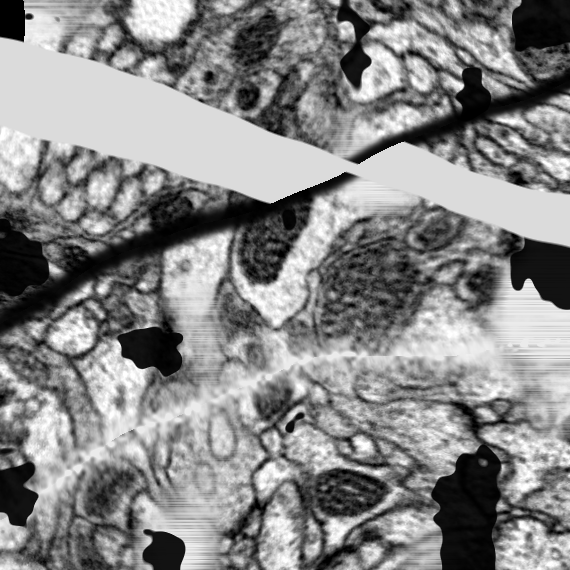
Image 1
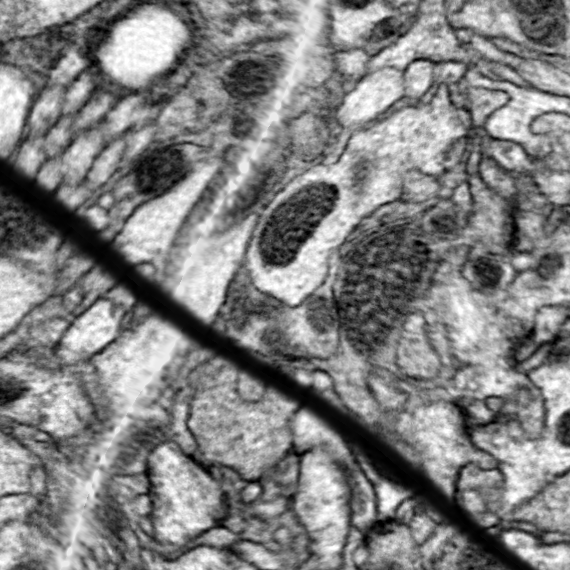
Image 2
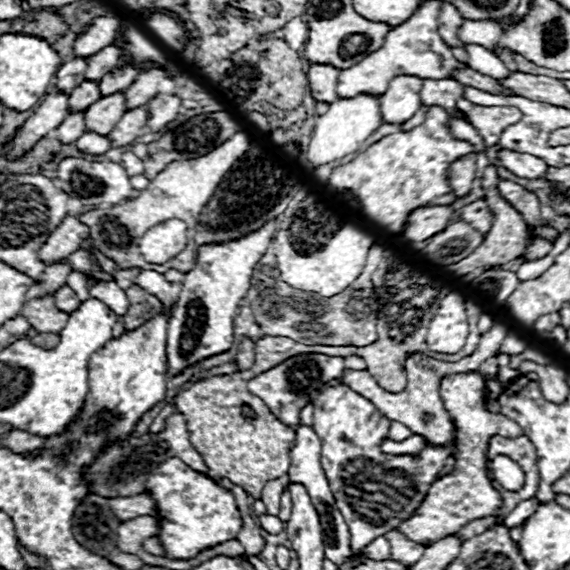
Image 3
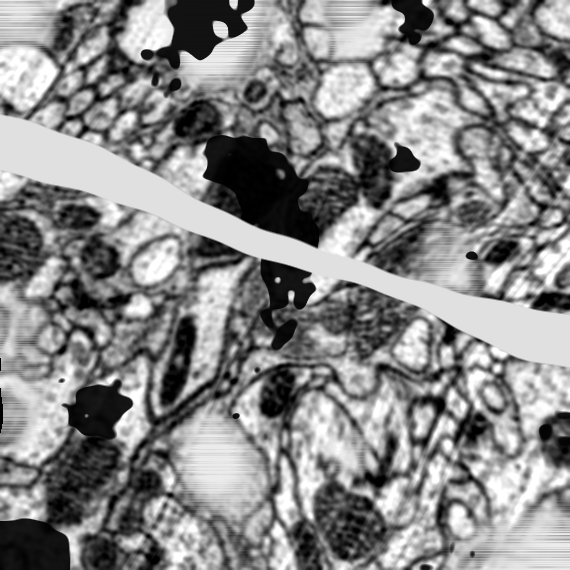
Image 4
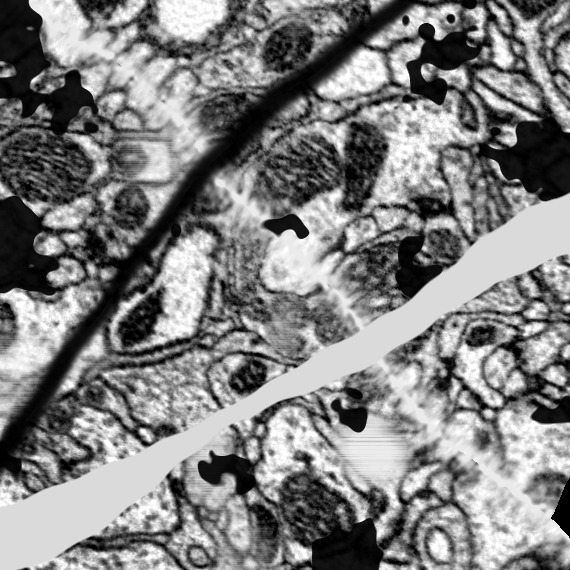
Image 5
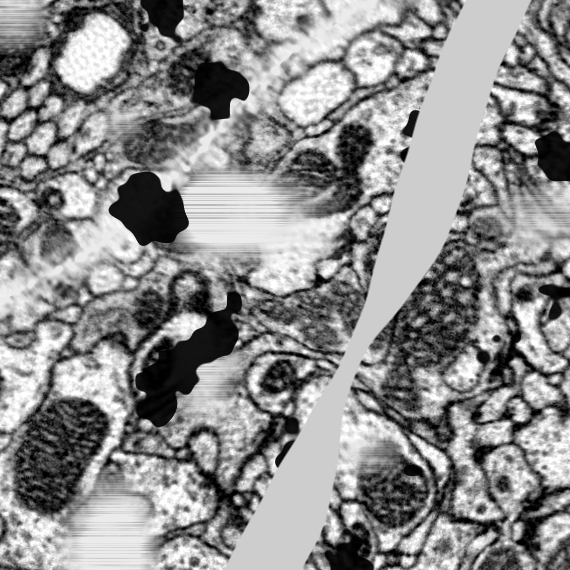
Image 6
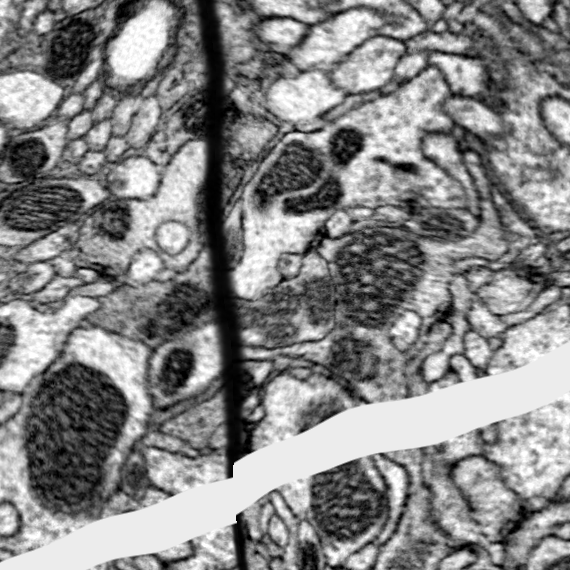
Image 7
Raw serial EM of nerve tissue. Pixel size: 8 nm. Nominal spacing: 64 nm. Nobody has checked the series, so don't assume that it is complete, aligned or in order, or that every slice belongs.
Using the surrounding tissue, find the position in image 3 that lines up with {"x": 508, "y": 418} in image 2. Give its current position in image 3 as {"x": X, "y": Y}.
{"x": 530, "y": 377}

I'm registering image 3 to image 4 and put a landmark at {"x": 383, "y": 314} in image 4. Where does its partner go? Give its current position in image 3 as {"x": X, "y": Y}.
{"x": 416, "y": 297}

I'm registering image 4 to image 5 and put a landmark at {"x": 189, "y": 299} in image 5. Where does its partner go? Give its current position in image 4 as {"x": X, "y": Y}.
{"x": 208, "y": 347}

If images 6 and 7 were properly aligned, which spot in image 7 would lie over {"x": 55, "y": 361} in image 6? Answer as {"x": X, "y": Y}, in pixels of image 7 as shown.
{"x": 78, "y": 324}

